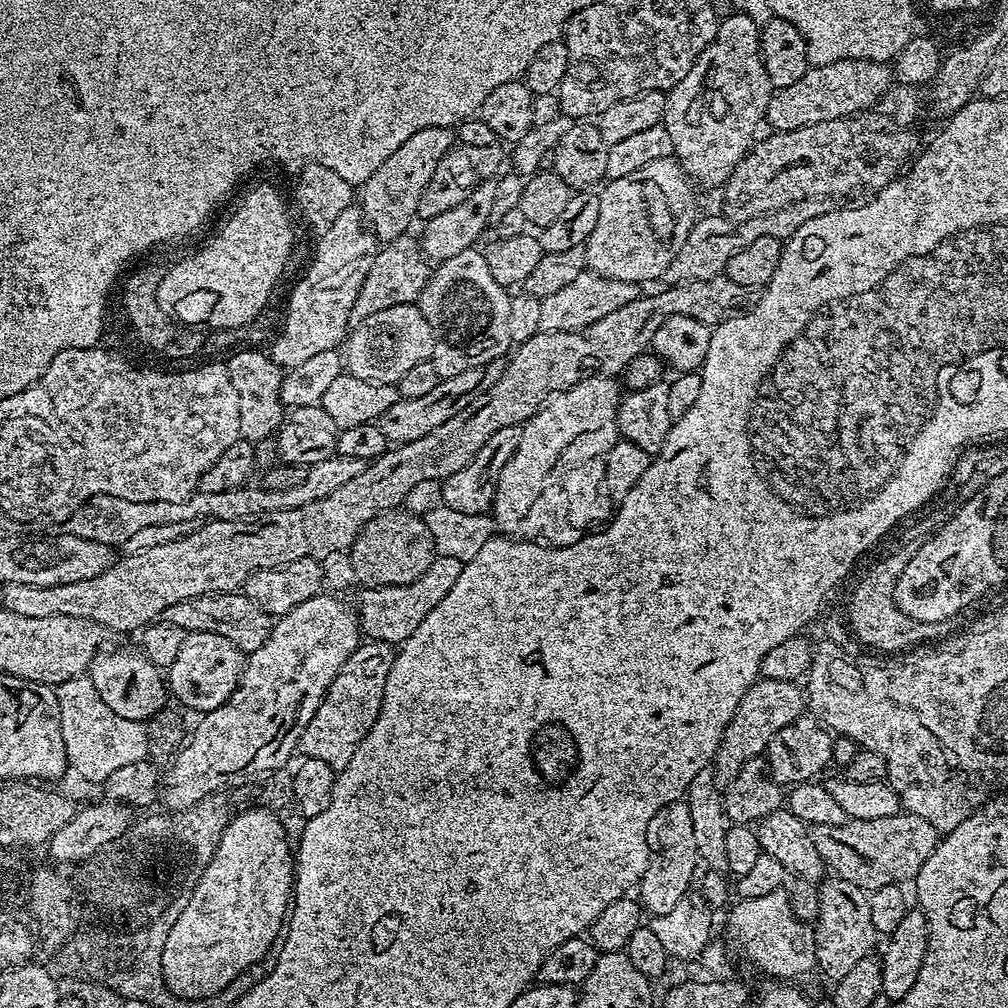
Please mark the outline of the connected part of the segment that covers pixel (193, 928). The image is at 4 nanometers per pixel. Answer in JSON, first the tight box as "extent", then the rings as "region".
{"extent":[161,808,294,1000],"region":[[[249,808],[237,812],[227,823],[214,845],[216,857],[205,866],[200,881],[191,885],[192,896],[186,902],[186,910],[174,922],[161,951],[161,974],[165,986],[169,992],[186,1000],[219,997],[223,988],[230,987],[268,951],[271,953],[281,939],[294,895],[294,852],[288,846],[280,816],[266,808]]]}

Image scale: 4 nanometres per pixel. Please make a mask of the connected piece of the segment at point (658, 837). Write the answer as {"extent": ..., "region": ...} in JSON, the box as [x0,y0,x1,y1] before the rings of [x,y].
{"extent":[638,798,698,917],"region":[[[681,798],[670,802],[666,806],[662,806],[662,810],[658,810],[654,814],[654,818],[648,827],[648,865],[644,873],[640,875],[638,885],[638,900],[642,905],[643,911],[649,917],[670,913],[674,906],[678,905],[689,895],[690,890],[688,890],[688,887],[691,884],[693,887],[694,881],[698,876],[696,868],[698,869],[698,857],[694,846],[694,830],[690,823],[690,808],[687,799]]]}

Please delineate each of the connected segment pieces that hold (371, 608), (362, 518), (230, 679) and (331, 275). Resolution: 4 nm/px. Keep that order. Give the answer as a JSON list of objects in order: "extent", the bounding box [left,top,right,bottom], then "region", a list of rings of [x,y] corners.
[{"extent":[358,555,464,646],"region":[[[437,555],[434,562],[422,574],[422,578],[414,578],[406,586],[382,586],[381,588],[364,588],[361,591],[360,604],[358,603],[358,615],[360,618],[361,633],[368,640],[380,640],[384,644],[399,646],[404,643],[418,625],[446,598],[446,594],[453,588],[454,582],[458,582],[458,574],[462,574],[464,562],[458,558],[450,558]]]},{"extent":[2,275,749,634],"region":[[[718,275],[713,280],[695,280],[685,284],[664,286],[661,292],[656,292],[653,296],[642,294],[634,302],[626,302],[626,306],[614,310],[614,314],[606,314],[606,318],[598,318],[598,322],[594,322],[580,332],[539,331],[534,338],[515,345],[514,351],[507,357],[508,365],[501,370],[500,377],[496,381],[493,379],[475,399],[459,408],[454,418],[442,422],[442,426],[430,430],[430,434],[417,438],[415,442],[389,447],[388,451],[383,452],[377,460],[367,461],[362,474],[346,482],[346,486],[334,490],[334,494],[326,494],[326,498],[318,498],[318,502],[310,502],[294,510],[278,510],[269,516],[259,517],[257,520],[208,520],[196,526],[201,526],[201,528],[193,527],[184,537],[176,541],[163,543],[162,546],[153,546],[148,550],[117,559],[116,564],[107,568],[102,574],[98,574],[98,578],[86,578],[86,582],[66,582],[62,586],[5,584],[2,588],[3,607],[14,614],[22,614],[22,618],[54,618],[55,616],[86,618],[90,622],[98,622],[106,630],[112,631],[113,628],[116,632],[136,634],[147,628],[149,624],[159,621],[165,610],[174,606],[174,602],[186,602],[186,598],[211,596],[213,592],[235,592],[243,589],[248,577],[258,568],[280,568],[284,564],[298,562],[298,558],[311,556],[323,561],[324,556],[332,556],[335,552],[347,553],[356,540],[356,535],[380,513],[399,509],[404,503],[406,494],[410,494],[410,489],[417,482],[427,480],[442,482],[450,478],[450,474],[458,474],[458,470],[462,470],[462,466],[466,466],[466,462],[470,462],[470,458],[474,458],[474,454],[478,454],[478,450],[486,446],[490,434],[506,426],[524,425],[544,401],[555,396],[557,392],[570,390],[586,378],[619,377],[626,370],[626,366],[630,366],[630,362],[638,358],[638,354],[651,349],[652,339],[658,326],[662,326],[662,322],[666,322],[671,316],[692,318],[694,322],[715,326],[745,311],[749,303],[748,296],[749,293],[744,288],[734,286],[734,282],[724,279],[723,275]]]},{"extent":[166,632,246,714],"region":[[[189,632],[182,642],[182,650],[178,650],[178,658],[166,670],[166,684],[171,695],[176,696],[196,714],[203,714],[222,706],[234,694],[240,684],[240,676],[244,673],[246,656],[230,638],[222,638],[222,634],[206,634],[205,632]]]},{"extent":[270,206,378,370],"region":[[[350,206],[332,225],[319,233],[312,265],[304,277],[292,288],[288,296],[288,313],[283,313],[282,323],[270,344],[272,360],[282,370],[302,366],[314,354],[331,348],[339,349],[350,331],[348,318],[373,258],[378,251],[377,241],[362,223],[362,216]]]}]

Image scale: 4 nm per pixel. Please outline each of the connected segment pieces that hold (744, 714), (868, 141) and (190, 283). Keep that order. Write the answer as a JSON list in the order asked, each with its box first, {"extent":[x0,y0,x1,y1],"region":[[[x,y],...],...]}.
[{"extent":[711,678,806,784],"region":[[[763,678],[757,679],[756,683],[748,687],[746,694],[738,702],[738,710],[734,710],[730,722],[724,727],[711,765],[716,769],[716,780],[720,780],[720,784],[730,783],[746,762],[763,757],[768,751],[768,743],[778,734],[778,730],[782,730],[782,726],[790,726],[790,722],[805,715],[806,696],[796,687],[790,680]]]},{"extent":[722,120,917,224],"region":[[[835,120],[834,122],[822,122],[818,126],[802,126],[802,130],[790,130],[789,132],[772,132],[764,141],[753,143],[748,153],[734,166],[734,170],[728,175],[728,181],[722,186],[724,192],[724,216],[732,224],[741,224],[750,218],[764,216],[767,212],[777,212],[779,208],[790,207],[792,204],[801,204],[807,200],[827,201],[827,196],[852,196],[855,192],[868,192],[875,194],[896,179],[909,167],[910,161],[917,155],[916,136],[912,130],[896,130],[900,132],[851,132],[848,120]]]},{"extent":[157,188,292,329],"region":[[[256,188],[232,212],[232,217],[216,232],[216,237],[193,256],[180,260],[165,271],[158,286],[157,302],[161,310],[177,325],[205,324],[205,329],[233,328],[250,322],[261,310],[269,307],[272,287],[280,280],[288,255],[292,252],[292,228],[284,213],[284,204],[272,188]]]}]

